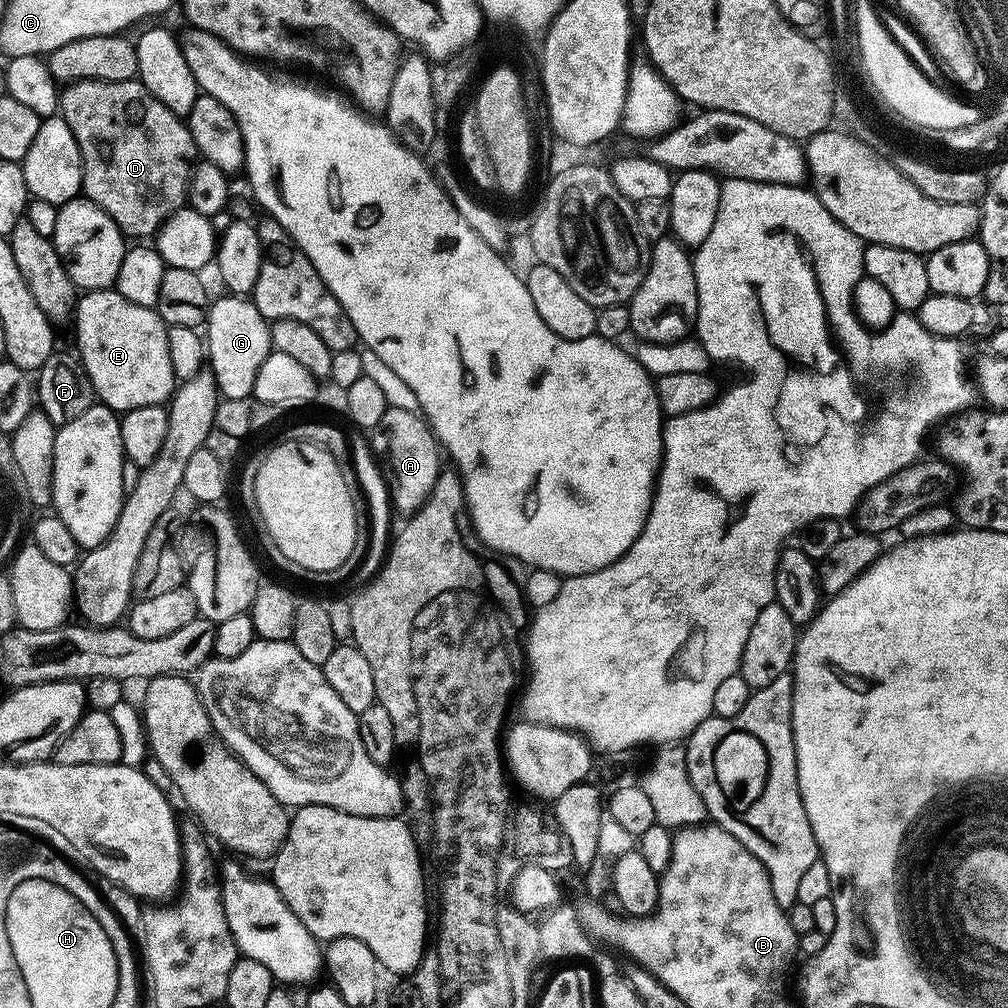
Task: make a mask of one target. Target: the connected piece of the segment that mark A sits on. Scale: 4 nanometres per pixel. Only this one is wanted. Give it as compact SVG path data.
M389 407L386 414L382 414L382 422L378 422L378 426L371 429L370 445L372 455L387 484L391 507L397 513L398 511L404 512L403 514L416 512L432 495L434 482L442 471L440 465L442 449L436 433L429 428L428 421L420 412Z

